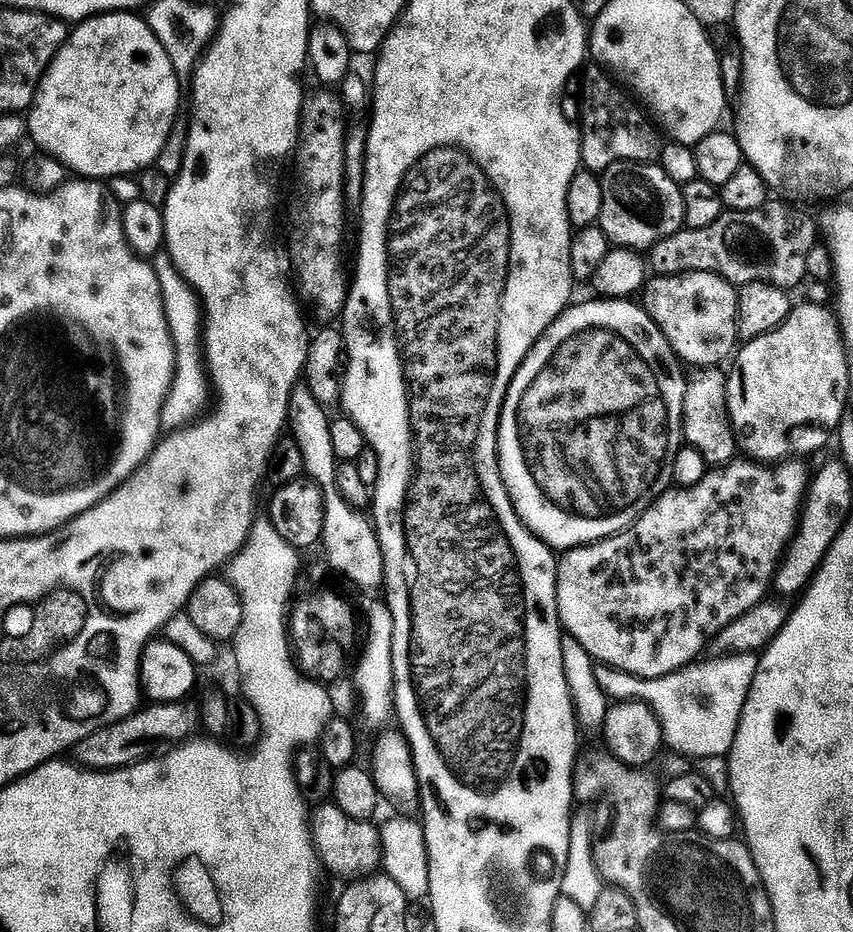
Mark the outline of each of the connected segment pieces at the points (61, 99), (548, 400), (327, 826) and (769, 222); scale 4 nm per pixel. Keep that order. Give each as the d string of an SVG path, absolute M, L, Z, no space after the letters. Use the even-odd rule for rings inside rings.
M128 10L92 16L71 29L68 41L40 79L36 101L26 116L26 132L41 153L55 157L77 177L101 182L113 177L131 177L151 169L159 161L160 151L178 119L180 84L181 77L177 76L162 42L150 30L147 19L139 20Z
M592 298L589 304L573 303L565 308L564 313L544 331L539 342L529 350L528 356L520 364L520 369L516 371L516 377L508 385L498 434L500 476L512 503L516 505L517 514L529 532L533 532L553 550L582 548L585 544L599 544L602 540L617 536L618 533L632 527L674 484L676 453L686 444L684 403L690 380L689 377L684 377L685 365L672 349L670 341L662 334L660 327L650 319L647 311L639 303L632 303L636 302L631 299Z
M334 802L320 804L310 812L312 847L321 865L324 864L343 882L363 880L381 867L380 828L367 820L355 820Z
M769 202L758 212L725 211L714 226L702 230L685 227L678 234L663 240L650 252L650 268L656 276L685 276L688 272L715 272L733 286L748 284L772 284L775 288L793 290L805 283L808 271L806 258L818 243L818 224L815 219L795 212L787 203Z

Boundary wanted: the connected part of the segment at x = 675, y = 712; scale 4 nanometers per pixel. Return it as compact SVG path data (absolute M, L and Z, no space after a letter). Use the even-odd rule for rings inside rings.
M755 655L732 656L729 660L705 663L706 666L689 666L662 676L659 680L644 680L611 668L608 664L595 665L597 684L608 698L616 702L647 704L660 720L664 744L684 756L727 757L740 729L740 719L754 682Z

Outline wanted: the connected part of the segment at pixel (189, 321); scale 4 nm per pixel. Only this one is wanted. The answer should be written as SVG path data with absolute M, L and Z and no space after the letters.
M168 288L160 289L164 299L164 313L168 319L168 330L172 335L172 346L176 349L176 374L172 377L172 391L164 399L160 422L167 427L169 424L172 430L178 430L195 421L198 416L196 411L204 404L206 376L202 371L202 308L191 288L184 292L184 300L172 300L172 296L168 296Z

